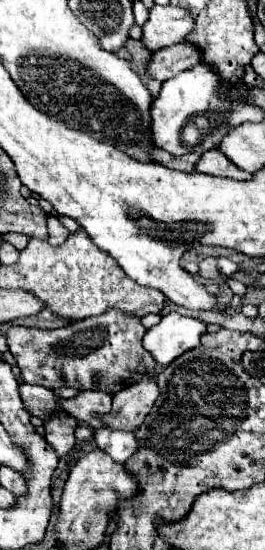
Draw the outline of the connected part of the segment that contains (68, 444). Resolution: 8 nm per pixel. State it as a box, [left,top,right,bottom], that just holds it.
[47,412,77,456]

